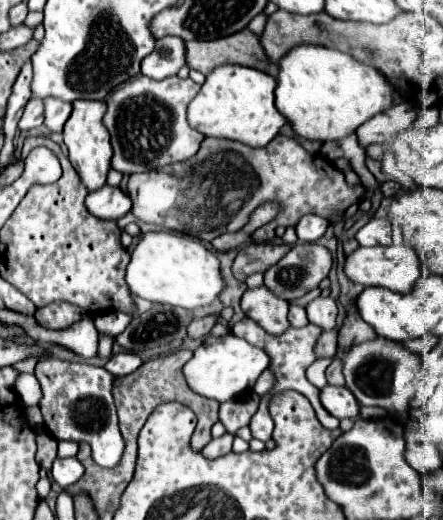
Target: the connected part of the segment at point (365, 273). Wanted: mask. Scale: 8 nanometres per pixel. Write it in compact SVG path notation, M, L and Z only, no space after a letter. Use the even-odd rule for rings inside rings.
M360 246L346 256L344 272L356 284L382 286L382 288L406 294L410 286L414 286L416 280L426 272L426 264L422 264L418 260L418 254L414 254L414 250L406 246L372 246L372 248Z

